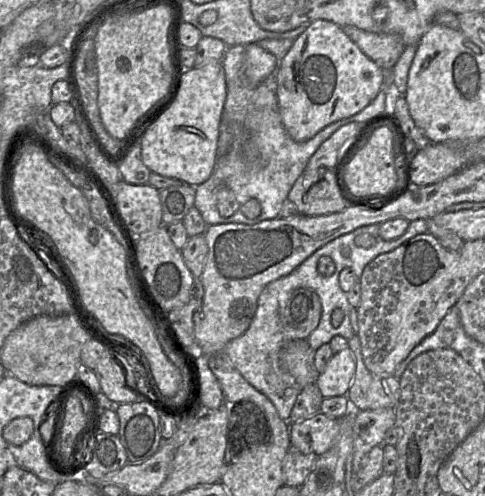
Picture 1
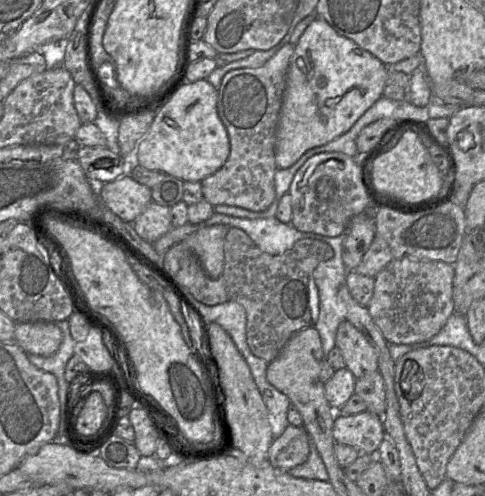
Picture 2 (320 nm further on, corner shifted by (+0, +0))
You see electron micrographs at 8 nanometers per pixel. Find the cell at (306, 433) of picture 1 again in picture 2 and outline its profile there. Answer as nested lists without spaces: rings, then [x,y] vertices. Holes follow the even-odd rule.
[[[369,411],[351,415],[336,413],[332,433],[336,443],[350,445],[359,450],[360,453],[372,456],[376,456],[380,444],[387,437],[383,416]]]

